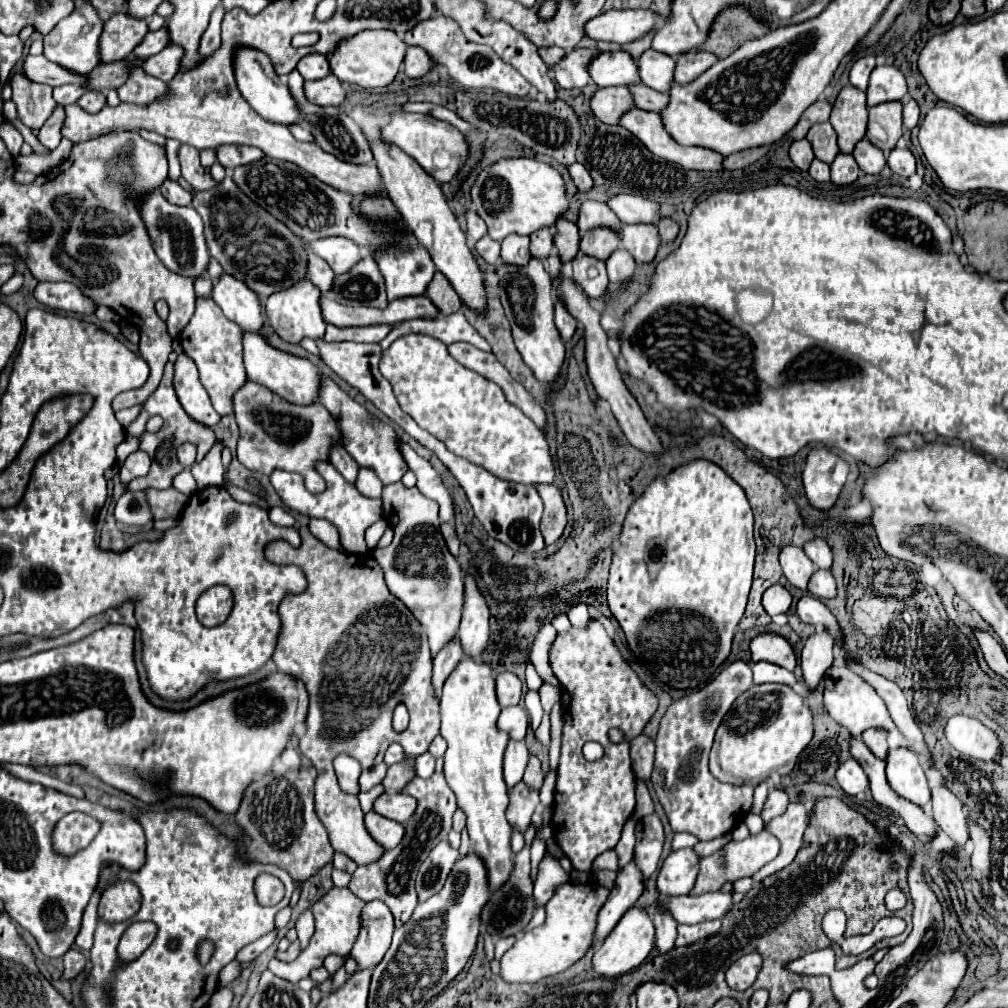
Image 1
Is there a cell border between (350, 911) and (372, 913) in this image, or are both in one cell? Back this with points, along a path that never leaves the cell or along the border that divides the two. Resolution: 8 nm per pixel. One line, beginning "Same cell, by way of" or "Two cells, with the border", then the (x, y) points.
Two cells, with the border (349, 956), (361, 930), (360, 918), (366, 902)

